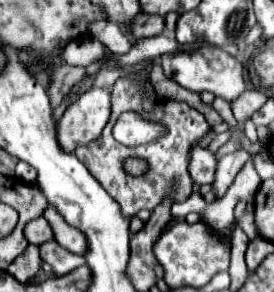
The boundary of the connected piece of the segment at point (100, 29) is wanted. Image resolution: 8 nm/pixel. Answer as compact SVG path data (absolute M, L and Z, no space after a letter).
M97 21L91 27L91 35L99 39L113 55L125 55L131 49L131 41L123 35L115 21Z

